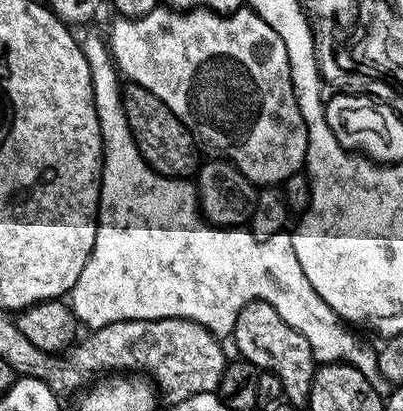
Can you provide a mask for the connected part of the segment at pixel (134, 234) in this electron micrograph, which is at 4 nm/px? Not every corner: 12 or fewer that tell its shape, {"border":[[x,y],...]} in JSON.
{"border":[[82,40],[99,218],[69,292],[87,329],[188,319],[260,299],[316,364],[384,378],[291,235],[215,227],[141,157],[108,44]]}

